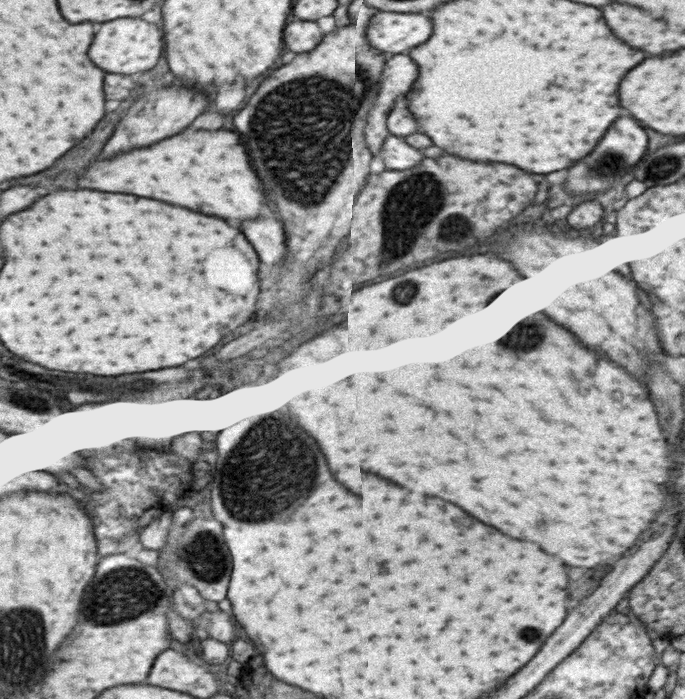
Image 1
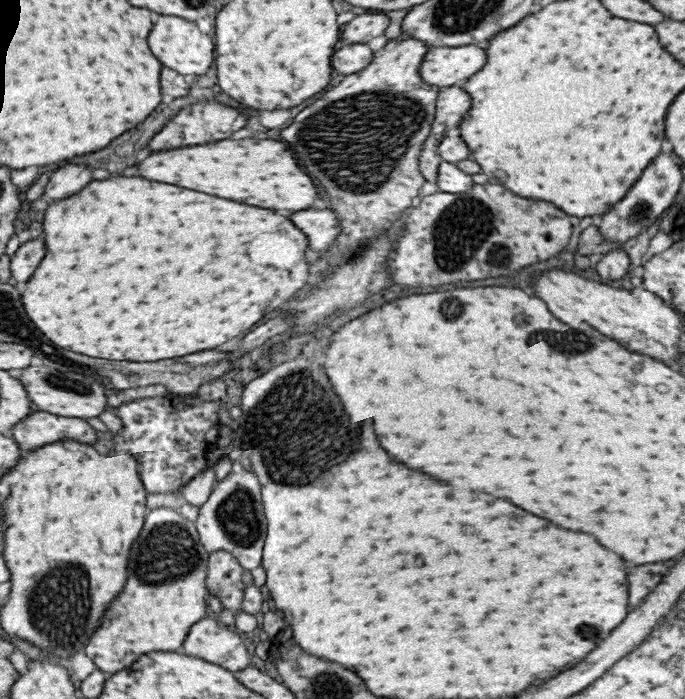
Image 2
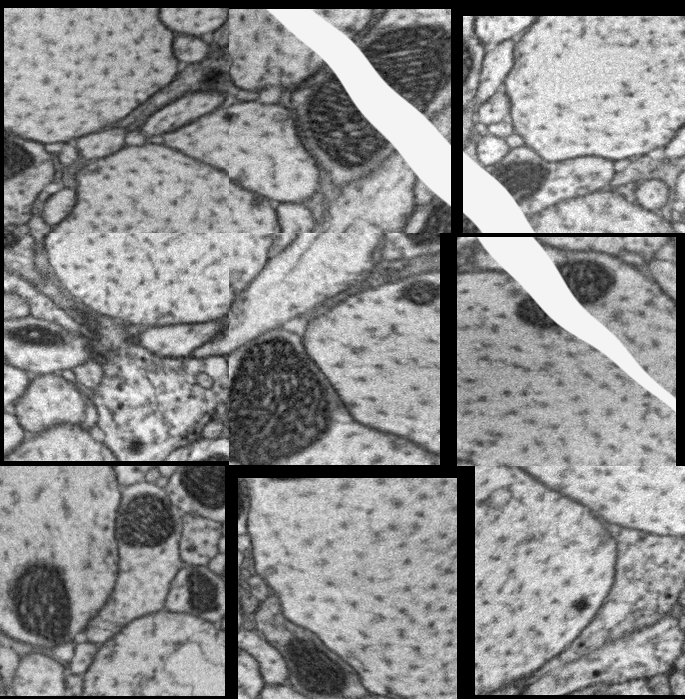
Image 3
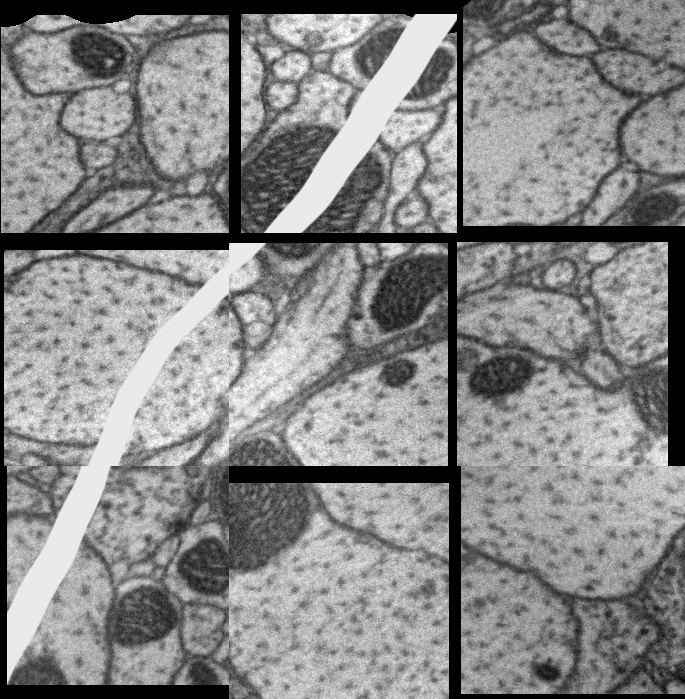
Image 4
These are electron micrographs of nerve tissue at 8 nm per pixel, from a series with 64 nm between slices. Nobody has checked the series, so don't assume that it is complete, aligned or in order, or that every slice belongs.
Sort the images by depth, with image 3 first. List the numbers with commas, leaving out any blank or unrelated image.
3, 4, 2, 1

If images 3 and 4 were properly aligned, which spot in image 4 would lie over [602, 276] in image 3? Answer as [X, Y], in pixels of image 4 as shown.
[527, 366]

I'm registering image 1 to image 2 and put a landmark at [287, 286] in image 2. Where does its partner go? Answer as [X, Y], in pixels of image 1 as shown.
[242, 311]

